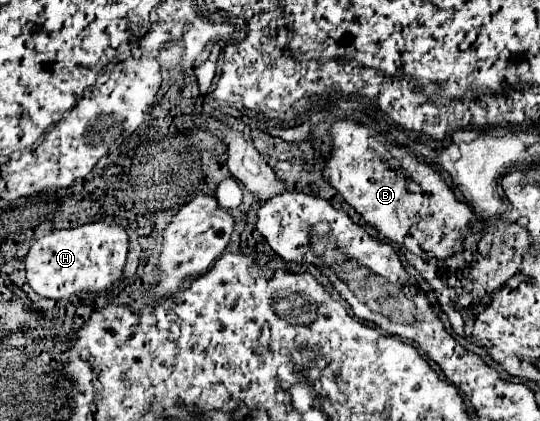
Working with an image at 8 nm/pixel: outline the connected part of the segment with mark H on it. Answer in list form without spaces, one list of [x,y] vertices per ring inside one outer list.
[[[87,223],[75,229],[51,231],[35,241],[25,257],[27,281],[35,293],[47,299],[69,299],[75,293],[97,293],[119,281],[125,267],[129,239],[123,227]]]

